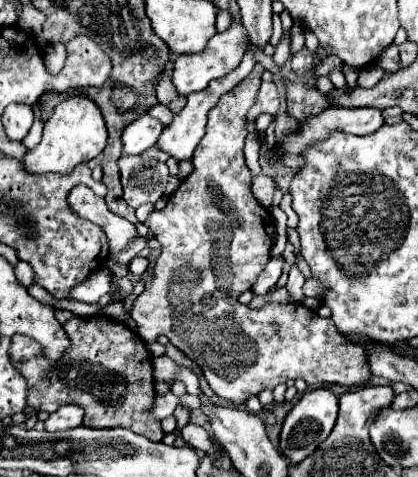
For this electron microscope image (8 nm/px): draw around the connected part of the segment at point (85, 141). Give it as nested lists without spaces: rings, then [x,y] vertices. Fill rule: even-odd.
[[[74,95],[56,105],[54,115],[44,123],[42,141],[34,149],[26,151],[22,167],[24,171],[34,175],[44,173],[68,175],[76,165],[88,163],[90,159],[98,157],[104,151],[104,147],[106,147],[106,123],[104,117],[100,115],[100,109],[84,95]]]

